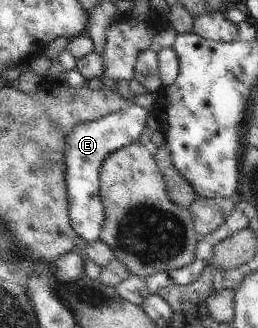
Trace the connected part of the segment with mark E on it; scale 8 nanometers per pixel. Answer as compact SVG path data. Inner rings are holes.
M133 105L127 110L114 112L96 121L81 122L65 135L65 182L69 200L69 222L77 236L87 242L100 240L101 228L105 224L105 207L100 197L99 172L105 158L120 148L137 143L147 126L149 110Z

